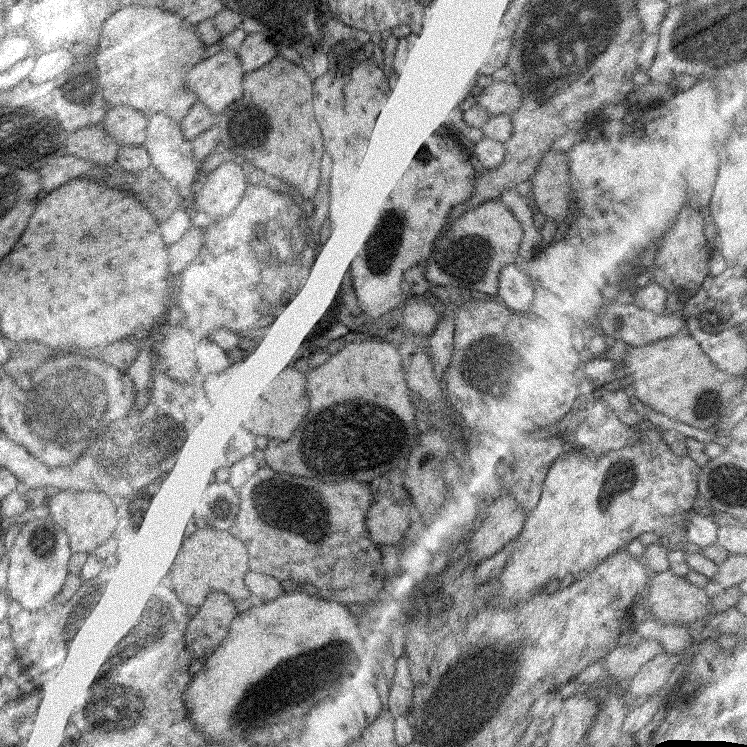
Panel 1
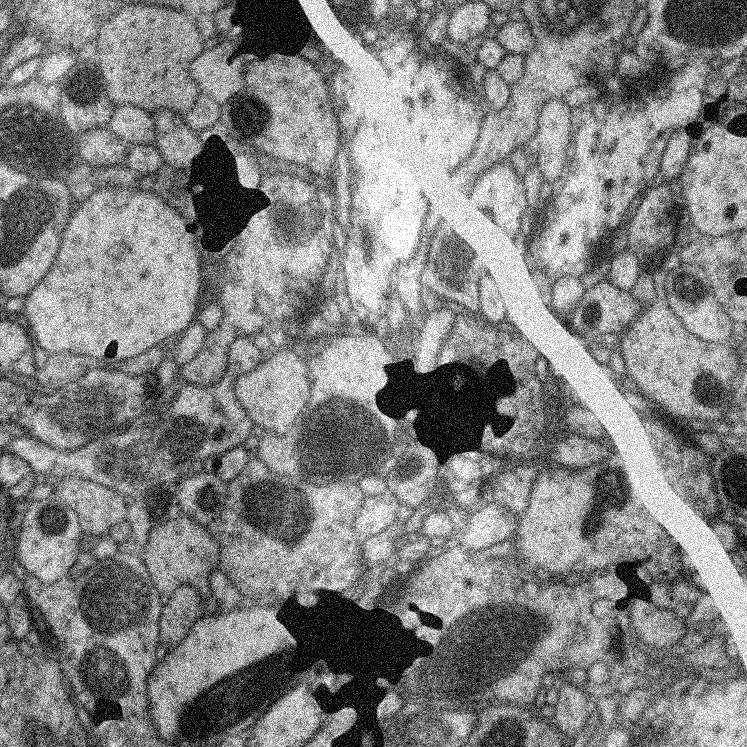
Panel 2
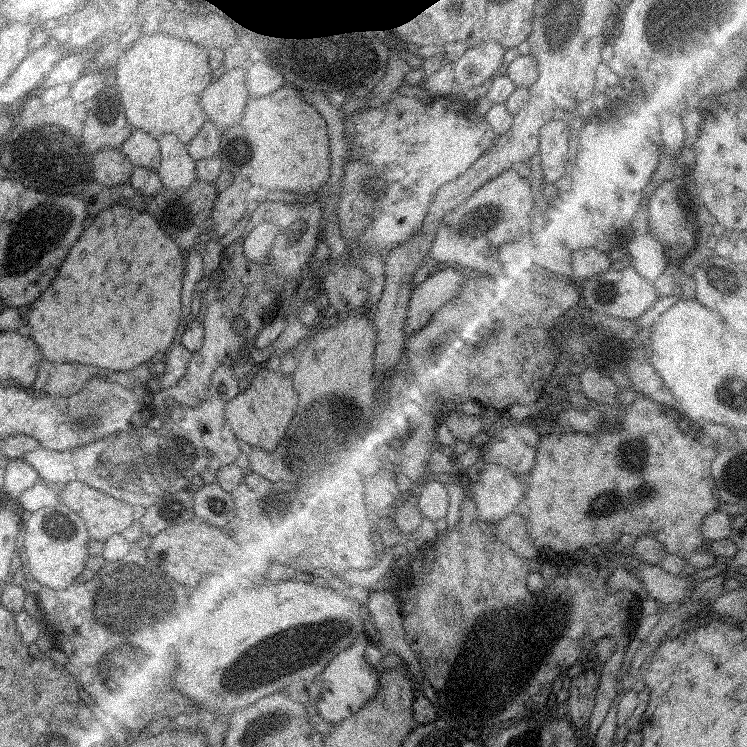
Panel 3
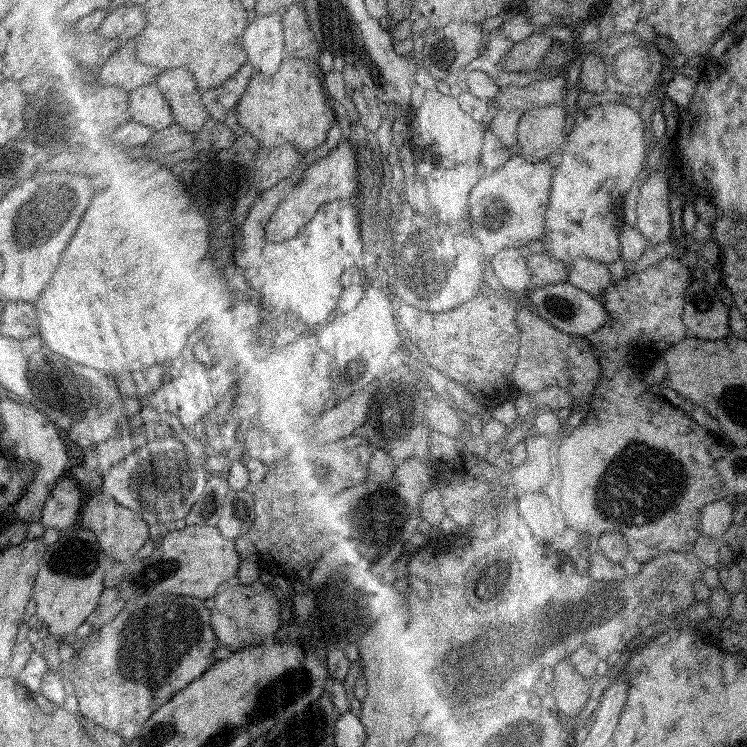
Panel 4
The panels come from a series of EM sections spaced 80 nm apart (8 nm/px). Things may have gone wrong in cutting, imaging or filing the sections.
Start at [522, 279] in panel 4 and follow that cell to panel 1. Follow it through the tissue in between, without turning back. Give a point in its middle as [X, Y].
[516, 291]

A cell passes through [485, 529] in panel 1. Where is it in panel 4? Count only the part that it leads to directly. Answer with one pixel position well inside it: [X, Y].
[536, 473]

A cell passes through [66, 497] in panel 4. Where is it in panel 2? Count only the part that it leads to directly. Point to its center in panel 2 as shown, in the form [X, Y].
[13, 469]

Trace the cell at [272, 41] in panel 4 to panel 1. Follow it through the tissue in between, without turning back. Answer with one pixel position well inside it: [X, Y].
[219, 78]

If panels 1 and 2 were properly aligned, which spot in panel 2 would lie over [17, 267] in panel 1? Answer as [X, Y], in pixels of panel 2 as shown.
[49, 289]

